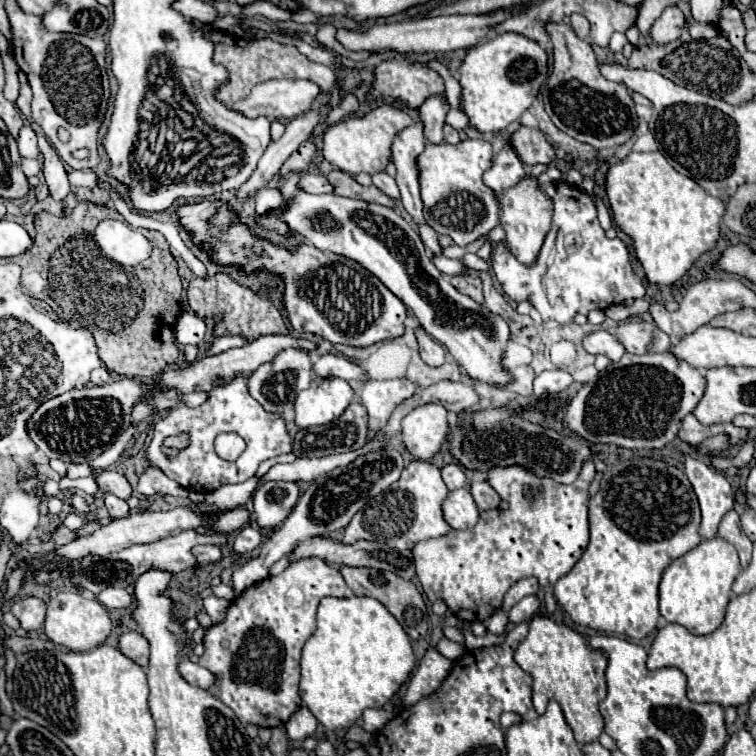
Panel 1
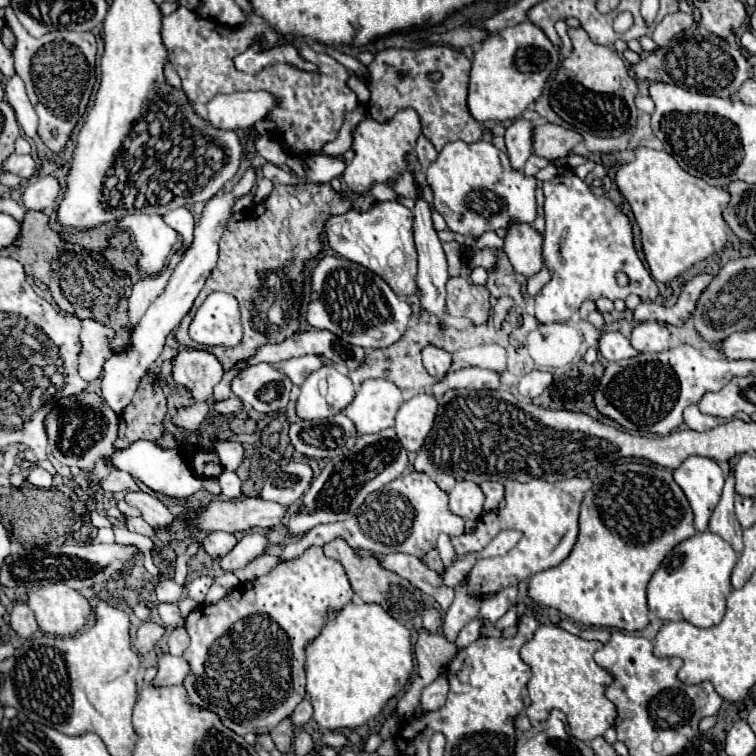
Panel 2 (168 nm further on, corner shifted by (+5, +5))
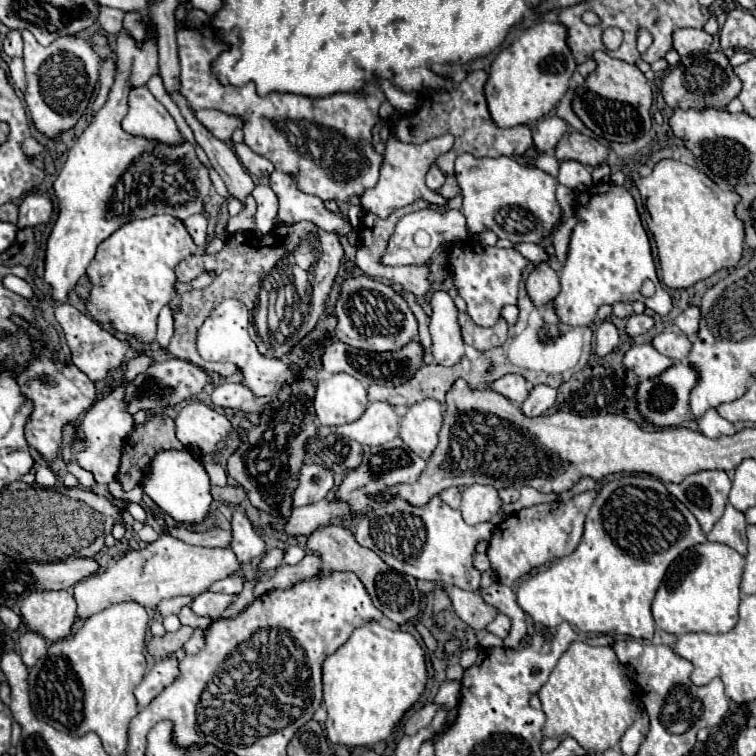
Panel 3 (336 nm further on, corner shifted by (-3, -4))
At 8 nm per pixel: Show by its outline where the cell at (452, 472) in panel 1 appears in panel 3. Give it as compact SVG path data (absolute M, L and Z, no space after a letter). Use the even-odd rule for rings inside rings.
M447 488L441 492L441 500L445 504L449 504L451 508L459 508L461 504L461 490L459 488Z

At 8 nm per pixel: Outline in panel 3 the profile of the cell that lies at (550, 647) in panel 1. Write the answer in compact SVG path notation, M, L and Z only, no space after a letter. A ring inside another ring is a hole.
M573 642L559 658L547 684L539 690L539 698L547 714L543 736L571 736L585 750L605 752L615 748L625 730L635 722L635 682L609 646Z

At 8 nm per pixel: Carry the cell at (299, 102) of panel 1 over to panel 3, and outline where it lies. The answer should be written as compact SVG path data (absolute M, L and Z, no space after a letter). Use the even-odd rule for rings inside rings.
M199 110L195 118L219 140L231 142L231 134L235 128L241 128L241 120L237 116L229 116L219 110Z

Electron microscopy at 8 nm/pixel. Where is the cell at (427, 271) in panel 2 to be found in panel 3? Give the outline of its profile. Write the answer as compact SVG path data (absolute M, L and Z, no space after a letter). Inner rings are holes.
M435 292L431 296L431 354L435 364L441 366L455 366L465 356L465 344L461 340L461 330L457 326L457 308L453 298L445 292Z

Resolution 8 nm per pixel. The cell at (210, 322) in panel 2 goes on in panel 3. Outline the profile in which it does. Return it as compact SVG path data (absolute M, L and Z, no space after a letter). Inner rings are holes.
M225 300L211 312L211 316L199 328L197 350L205 360L233 362L239 368L241 384L247 386L257 398L271 396L273 390L281 386L281 382L289 382L289 364L279 358L269 358L259 354L255 342L249 338L247 326L249 326L249 312L245 310L245 304L237 300Z

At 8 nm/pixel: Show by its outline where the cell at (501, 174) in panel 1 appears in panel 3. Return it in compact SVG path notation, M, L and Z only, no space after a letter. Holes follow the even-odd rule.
M547 116L533 128L533 144L539 152L553 150L557 142L567 134L567 122L559 116Z

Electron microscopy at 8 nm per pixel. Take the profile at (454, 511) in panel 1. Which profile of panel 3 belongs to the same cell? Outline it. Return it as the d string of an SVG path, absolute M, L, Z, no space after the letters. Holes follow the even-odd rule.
M473 484L463 490L461 512L467 524L481 524L501 512L501 498L493 486Z

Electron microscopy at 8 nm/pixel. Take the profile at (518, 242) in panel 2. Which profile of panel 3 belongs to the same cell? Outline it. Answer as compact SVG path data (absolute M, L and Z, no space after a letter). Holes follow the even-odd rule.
M537 264L527 278L527 292L535 308L555 300L559 294L559 276L549 264Z

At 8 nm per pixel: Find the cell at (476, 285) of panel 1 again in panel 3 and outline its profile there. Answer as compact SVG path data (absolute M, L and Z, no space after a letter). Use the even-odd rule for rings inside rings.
M459 314L459 326L461 326L463 342L477 350L489 350L489 348L505 344L507 328L509 328L503 318L501 318L501 322L497 322L491 328L481 328L467 314Z

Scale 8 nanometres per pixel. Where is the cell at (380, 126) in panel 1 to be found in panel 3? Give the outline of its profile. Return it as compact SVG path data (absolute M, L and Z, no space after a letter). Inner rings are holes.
M445 134L445 136L439 136L439 138L433 138L429 142L423 142L423 144L405 144L405 142L399 142L399 140L389 140L387 142L387 150L385 150L385 162L381 166L381 176L379 176L379 182L373 190L367 190L363 196L361 196L361 206L369 212L373 212L375 216L379 218L389 218L389 214L397 208L403 208L407 204L413 204L415 200L429 201L438 205L444 205L448 202L444 197L431 192L427 186L425 186L425 176L429 172L429 168L435 164L435 160L443 154L447 154L451 148L453 148L453 142L455 138L451 134Z

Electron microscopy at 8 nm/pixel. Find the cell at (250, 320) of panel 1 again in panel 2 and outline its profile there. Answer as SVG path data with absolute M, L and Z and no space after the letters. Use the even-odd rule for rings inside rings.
M303 183L303 185L275 185L275 189L271 191L271 195L255 205L251 205L249 209L245 209L243 213L235 213L229 219L229 225L225 227L225 233L221 235L219 241L219 259L217 259L217 267L211 271L203 291L199 293L197 301L193 303L191 311L185 315L185 319L181 321L179 329L175 331L175 337L181 345L185 347L201 347L197 345L191 337L189 337L189 325L197 313L197 309L201 307L201 303L207 299L207 295L215 293L215 291L223 291L233 295L239 301L239 309L241 309L241 327L243 327L243 339L239 345L235 347L213 347L211 351L219 357L223 369L229 369L233 363L237 363L239 359L251 357L255 353L255 349L267 341L283 341L285 337L289 337L295 331L295 325L287 325L287 329L281 329L277 335L265 335L259 329L255 329L253 325L253 307L255 307L255 299L261 295L263 289L263 277L271 271L281 271L286 282L286 297L290 293L295 293L290 282L302 282L303 272L308 268L307 262L311 257L315 257L321 249L321 221L325 221L327 215L333 213L345 213L351 209L351 199L345 195L345 191L335 191L331 185L317 185L317 183Z

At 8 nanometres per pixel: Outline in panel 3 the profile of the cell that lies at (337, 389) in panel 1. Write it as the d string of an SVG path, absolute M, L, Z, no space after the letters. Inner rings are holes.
M331 374L317 384L315 410L321 426L335 428L355 422L367 408L365 386L349 374Z

